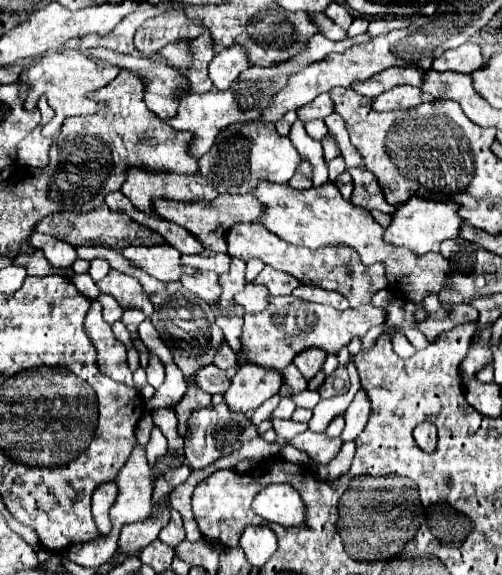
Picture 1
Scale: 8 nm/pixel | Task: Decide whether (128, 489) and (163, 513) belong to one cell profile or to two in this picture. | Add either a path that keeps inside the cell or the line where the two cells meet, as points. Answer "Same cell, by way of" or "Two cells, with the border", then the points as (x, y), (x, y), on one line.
Two cells, with the border (116, 538), (119, 536), (119, 534), (122, 532), (122, 529), (126, 525), (146, 522), (148, 520), (148, 517), (151, 517), (153, 510)

